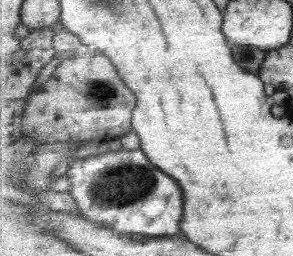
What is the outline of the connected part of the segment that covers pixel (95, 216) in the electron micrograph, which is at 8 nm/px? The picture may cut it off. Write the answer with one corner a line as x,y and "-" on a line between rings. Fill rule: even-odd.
123,148
86,159
76,158
68,176
72,182
69,192
88,220
137,237
182,234
186,208
184,189
154,165
142,148
134,151

